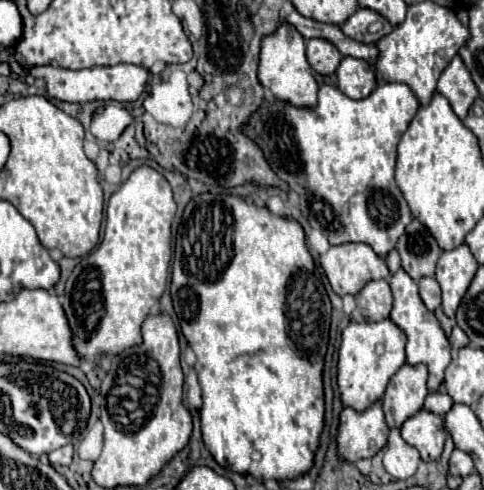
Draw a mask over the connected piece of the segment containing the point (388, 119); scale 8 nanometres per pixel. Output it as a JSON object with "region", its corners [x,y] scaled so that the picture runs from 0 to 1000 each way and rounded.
{"region":[[[800,167],[783,171],[758,200],[729,204],[688,176],[659,180],[659,208],[651,220],[610,220],[593,208],[548,200],[539,220],[519,237],[506,273],[539,302],[568,355],[622,400],[622,433],[647,465],[659,465],[680,498],[700,502],[717,494],[762,498],[779,522],[795,527],[824,494],[841,457],[853,449],[849,429],[816,376],[820,294],[866,224],[866,204],[841,171]]]}

